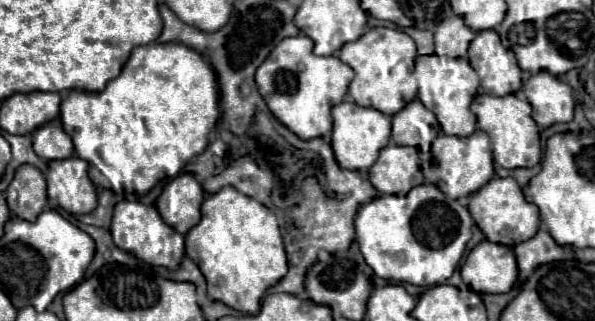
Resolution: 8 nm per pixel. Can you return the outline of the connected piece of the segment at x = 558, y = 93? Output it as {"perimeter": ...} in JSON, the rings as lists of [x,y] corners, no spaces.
{"perimeter":[[[547,71],[531,75],[523,83],[523,93],[533,107],[533,119],[539,127],[573,121],[573,91],[555,75],[549,75]]]}

